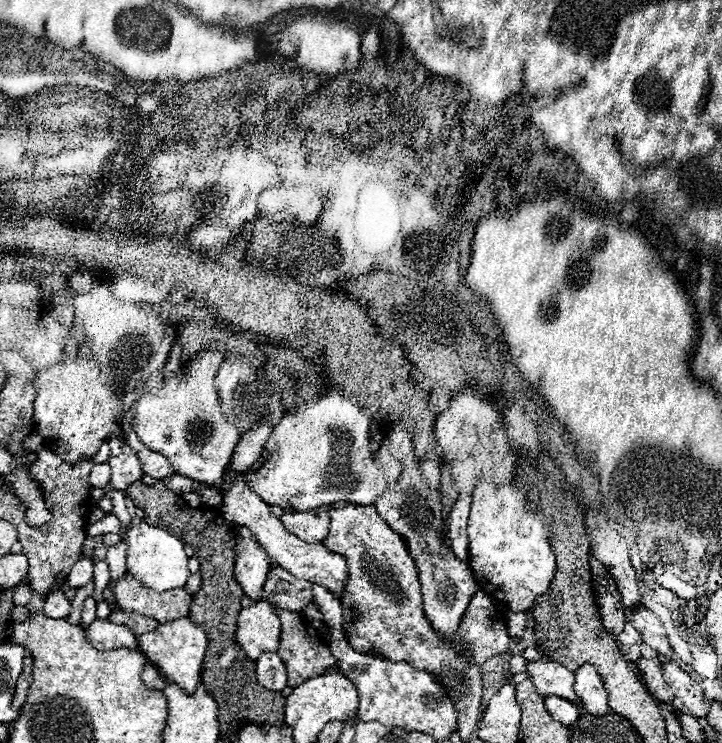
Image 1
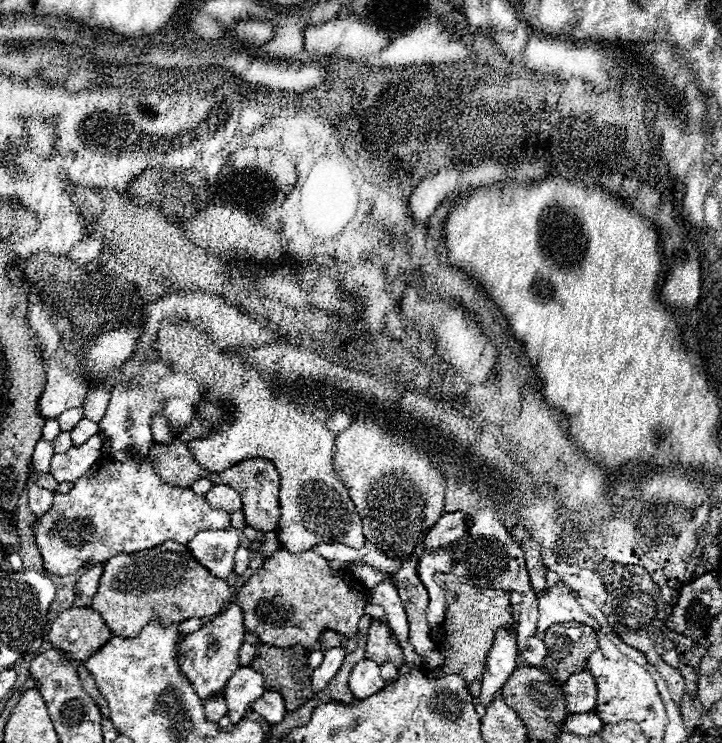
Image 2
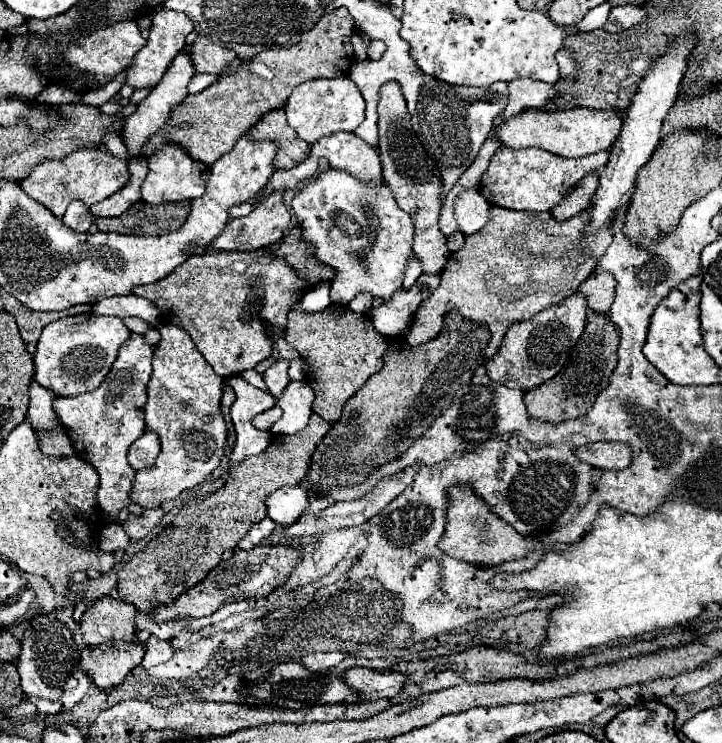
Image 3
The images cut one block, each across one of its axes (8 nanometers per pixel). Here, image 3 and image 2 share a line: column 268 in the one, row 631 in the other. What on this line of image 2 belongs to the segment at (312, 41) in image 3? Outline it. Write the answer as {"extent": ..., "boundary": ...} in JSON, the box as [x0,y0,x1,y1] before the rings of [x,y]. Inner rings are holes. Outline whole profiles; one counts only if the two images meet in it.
{"extent":[48,606,114,660],"boundary":[[[72,606],[50,626],[48,640],[54,648],[66,652],[72,660],[84,660],[100,650],[114,634],[92,608]]]}

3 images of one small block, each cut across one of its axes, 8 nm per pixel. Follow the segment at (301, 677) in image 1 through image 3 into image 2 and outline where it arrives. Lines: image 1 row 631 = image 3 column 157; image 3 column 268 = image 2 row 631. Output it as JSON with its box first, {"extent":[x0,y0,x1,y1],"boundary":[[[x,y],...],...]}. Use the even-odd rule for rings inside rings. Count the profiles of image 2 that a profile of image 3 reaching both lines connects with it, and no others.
{"extent":[236,550,368,650],"boundary":[[[276,550],[266,564],[246,580],[236,596],[236,602],[244,612],[246,630],[256,634],[258,640],[278,648],[300,644],[314,650],[324,630],[350,634],[352,638],[364,616],[368,590],[364,590],[364,584],[354,576],[346,578],[336,574],[344,572],[330,568],[328,560],[310,550],[300,554]]]}

